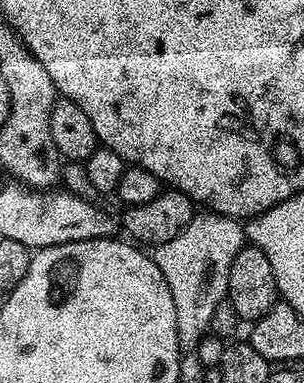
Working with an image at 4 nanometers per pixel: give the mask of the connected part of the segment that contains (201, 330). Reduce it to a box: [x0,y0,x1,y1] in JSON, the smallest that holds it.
[152,210,244,350]

